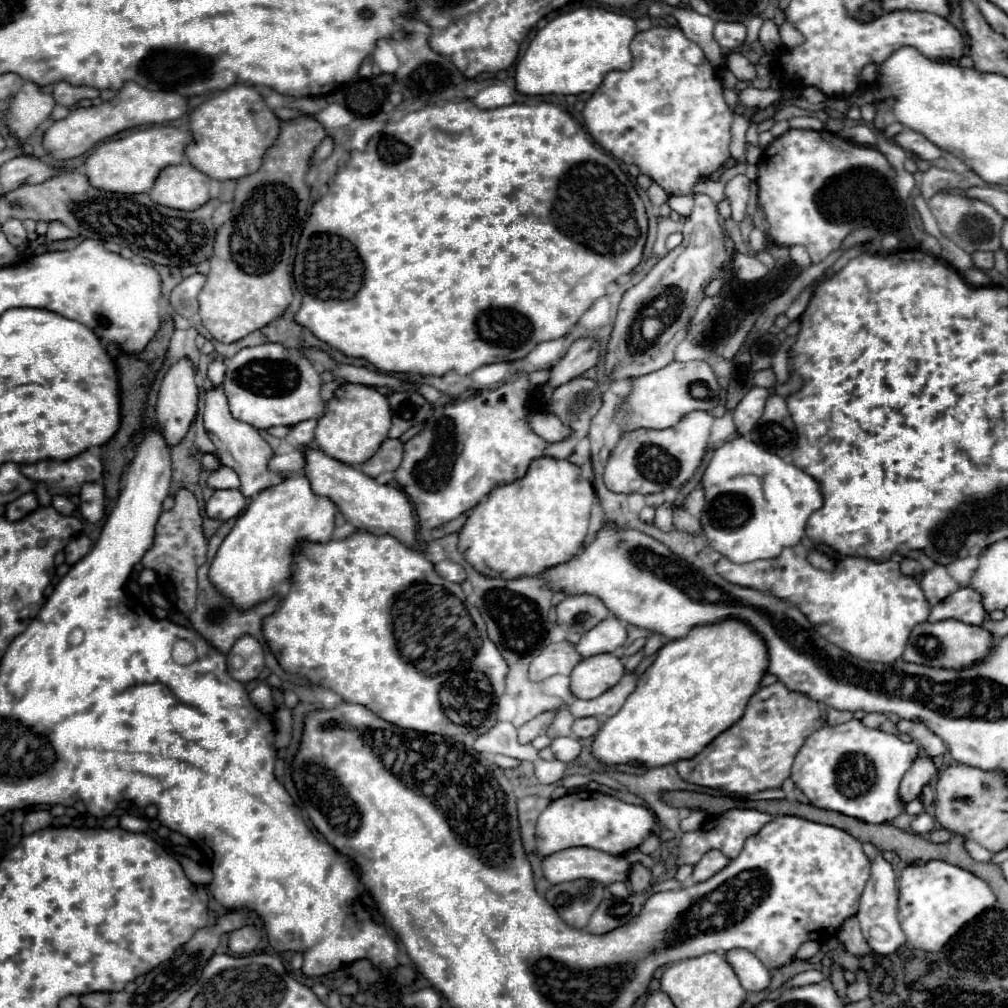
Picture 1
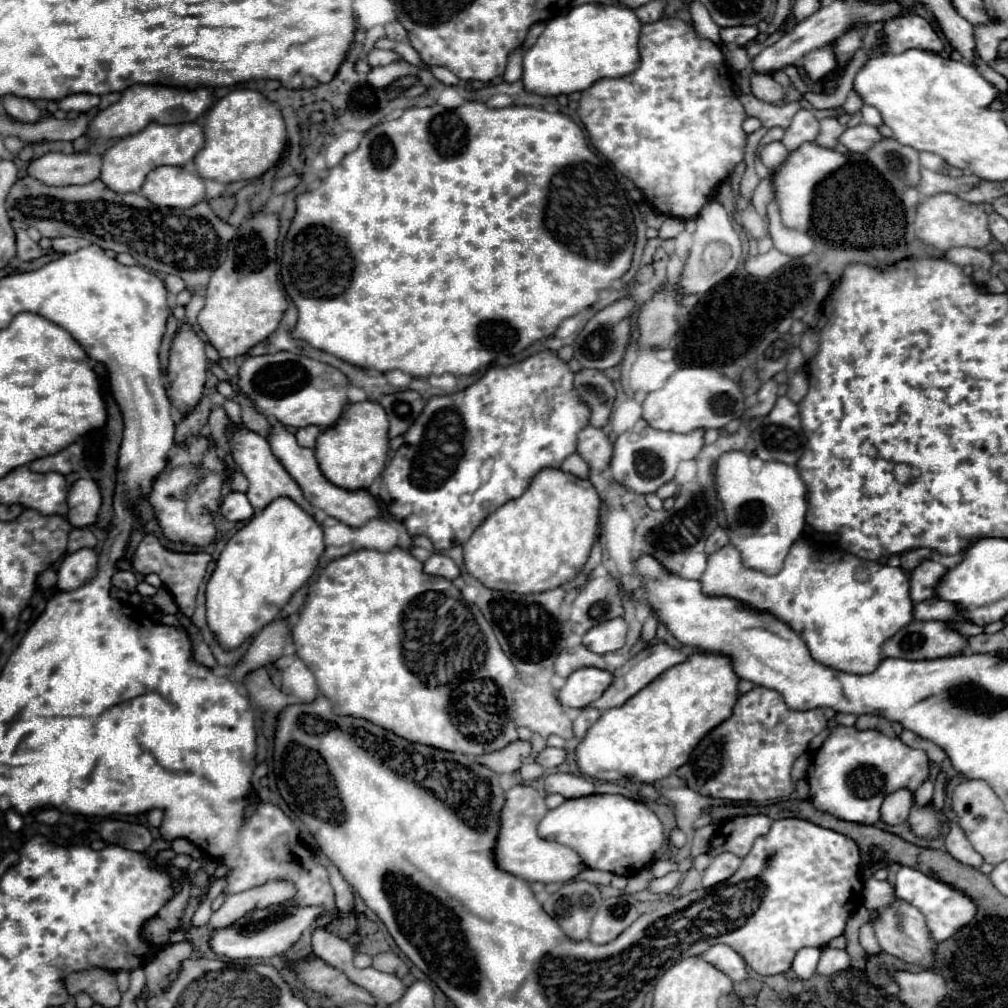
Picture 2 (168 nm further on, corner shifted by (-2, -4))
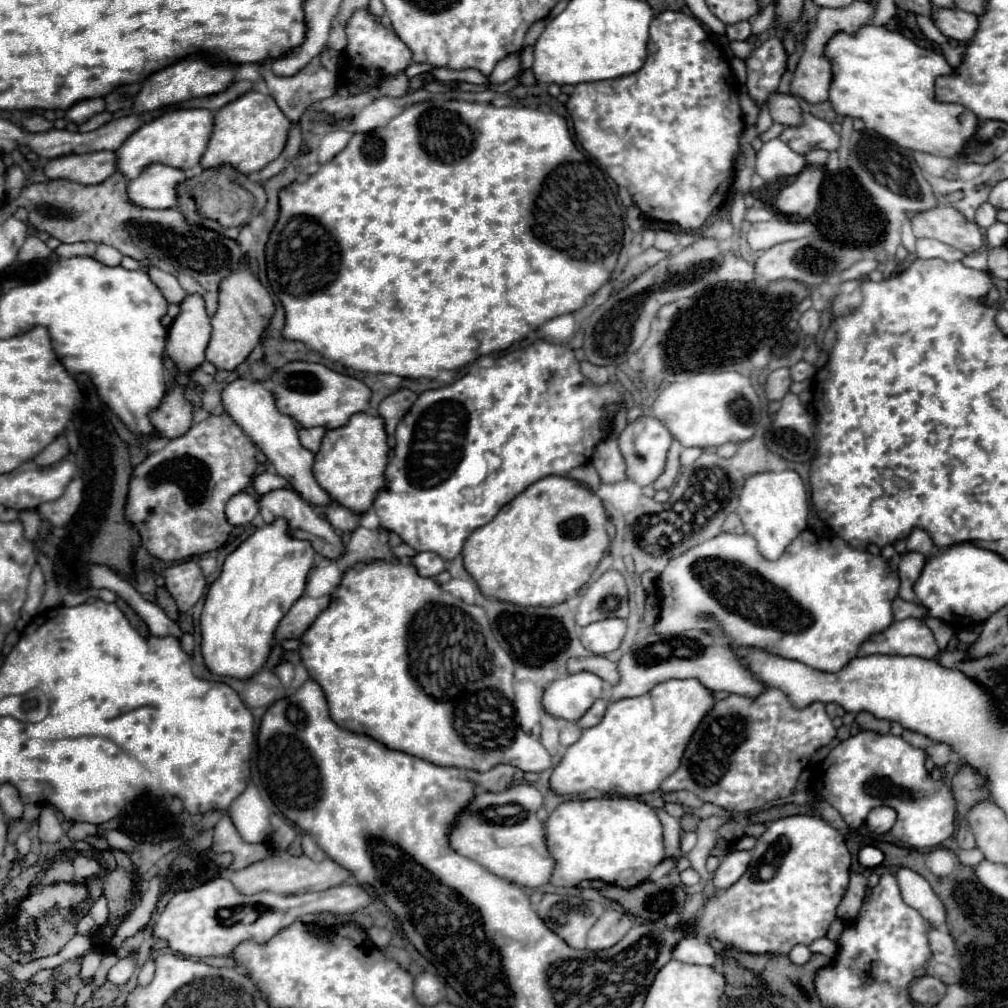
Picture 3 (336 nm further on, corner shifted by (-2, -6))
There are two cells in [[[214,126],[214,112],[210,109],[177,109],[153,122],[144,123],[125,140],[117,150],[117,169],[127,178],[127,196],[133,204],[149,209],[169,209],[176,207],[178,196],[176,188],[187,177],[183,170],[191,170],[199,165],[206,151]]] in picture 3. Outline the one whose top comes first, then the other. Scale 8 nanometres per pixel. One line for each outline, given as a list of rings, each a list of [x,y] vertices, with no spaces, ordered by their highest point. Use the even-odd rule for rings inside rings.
[[[177,109],[161,114],[160,118],[139,127],[117,150],[117,169],[124,172],[127,180],[135,179],[151,163],[164,163],[176,169],[191,170],[199,165],[209,144],[213,126],[214,112],[210,109]]]
[[[151,163],[135,179],[128,180],[127,196],[133,204],[149,209],[169,209],[176,207],[176,188],[187,177],[181,169],[164,163]]]

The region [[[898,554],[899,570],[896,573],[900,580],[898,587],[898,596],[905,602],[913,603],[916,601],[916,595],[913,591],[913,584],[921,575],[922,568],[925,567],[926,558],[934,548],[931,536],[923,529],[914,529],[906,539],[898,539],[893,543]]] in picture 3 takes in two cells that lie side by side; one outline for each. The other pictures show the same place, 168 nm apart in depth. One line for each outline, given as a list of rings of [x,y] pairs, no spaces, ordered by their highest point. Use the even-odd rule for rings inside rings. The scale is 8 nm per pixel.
[[[914,529],[906,539],[898,539],[898,541],[895,541],[893,547],[898,556],[902,554],[902,552],[916,551],[928,557],[934,548],[934,544],[931,536],[923,531],[923,529]]]
[[[916,551],[902,552],[898,556],[899,570],[896,568],[896,573],[900,580],[900,586],[898,587],[898,596],[904,599],[905,602],[913,603],[916,601],[916,595],[913,591],[913,584],[917,581],[919,575],[921,575],[922,568],[925,567],[927,556],[923,553]]]

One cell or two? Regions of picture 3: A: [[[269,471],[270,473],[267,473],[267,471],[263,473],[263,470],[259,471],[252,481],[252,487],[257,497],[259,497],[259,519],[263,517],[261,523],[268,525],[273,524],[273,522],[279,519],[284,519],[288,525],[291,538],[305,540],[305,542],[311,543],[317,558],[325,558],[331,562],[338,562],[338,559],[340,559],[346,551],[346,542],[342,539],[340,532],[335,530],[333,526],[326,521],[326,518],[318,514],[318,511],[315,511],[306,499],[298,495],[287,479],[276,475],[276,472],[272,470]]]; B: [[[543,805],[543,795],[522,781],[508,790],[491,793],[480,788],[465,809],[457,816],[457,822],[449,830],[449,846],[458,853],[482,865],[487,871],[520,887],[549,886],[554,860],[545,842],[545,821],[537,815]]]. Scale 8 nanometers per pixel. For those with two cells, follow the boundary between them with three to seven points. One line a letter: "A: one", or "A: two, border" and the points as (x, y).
A: two, border (292, 490), (289, 488), (276, 488), (259, 497)
B: one

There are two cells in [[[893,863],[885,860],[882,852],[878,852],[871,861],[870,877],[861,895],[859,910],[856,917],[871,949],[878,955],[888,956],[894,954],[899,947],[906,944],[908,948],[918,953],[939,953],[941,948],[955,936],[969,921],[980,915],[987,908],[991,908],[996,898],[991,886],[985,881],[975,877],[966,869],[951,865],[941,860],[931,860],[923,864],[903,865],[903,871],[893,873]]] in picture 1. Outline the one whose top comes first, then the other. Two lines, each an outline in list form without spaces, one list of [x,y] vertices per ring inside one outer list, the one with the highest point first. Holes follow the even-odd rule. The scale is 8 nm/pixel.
[[[878,852],[871,861],[870,877],[861,895],[859,910],[856,917],[871,949],[878,955],[888,956],[894,954],[899,947],[907,943],[907,936],[901,930],[898,919],[898,878],[897,871],[893,873],[893,863],[885,860],[882,852]]]
[[[931,860],[923,864],[903,865],[903,871],[898,871],[898,919],[901,924],[901,930],[907,936],[906,946],[917,950],[918,953],[939,953],[941,948],[955,936],[969,921],[980,915],[987,908],[991,908],[996,898],[991,890],[991,886],[985,881],[975,877],[975,874],[969,873],[966,869],[956,865],[951,865],[941,860]]]

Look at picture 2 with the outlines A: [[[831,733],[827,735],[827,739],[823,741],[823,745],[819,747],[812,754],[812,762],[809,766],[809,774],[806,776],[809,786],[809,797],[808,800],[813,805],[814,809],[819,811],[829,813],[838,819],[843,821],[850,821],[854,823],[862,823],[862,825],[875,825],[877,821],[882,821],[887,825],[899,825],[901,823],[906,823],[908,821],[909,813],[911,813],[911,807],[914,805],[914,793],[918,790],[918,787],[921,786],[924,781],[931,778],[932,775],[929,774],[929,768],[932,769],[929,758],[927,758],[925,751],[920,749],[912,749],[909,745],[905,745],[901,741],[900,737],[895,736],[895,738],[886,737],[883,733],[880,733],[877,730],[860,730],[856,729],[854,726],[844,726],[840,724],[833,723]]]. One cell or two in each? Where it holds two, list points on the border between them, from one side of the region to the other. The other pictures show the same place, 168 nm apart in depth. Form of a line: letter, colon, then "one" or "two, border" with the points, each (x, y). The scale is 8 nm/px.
A: two, border (914, 792), (907, 786), (893, 790), (880, 805), (880, 820)

